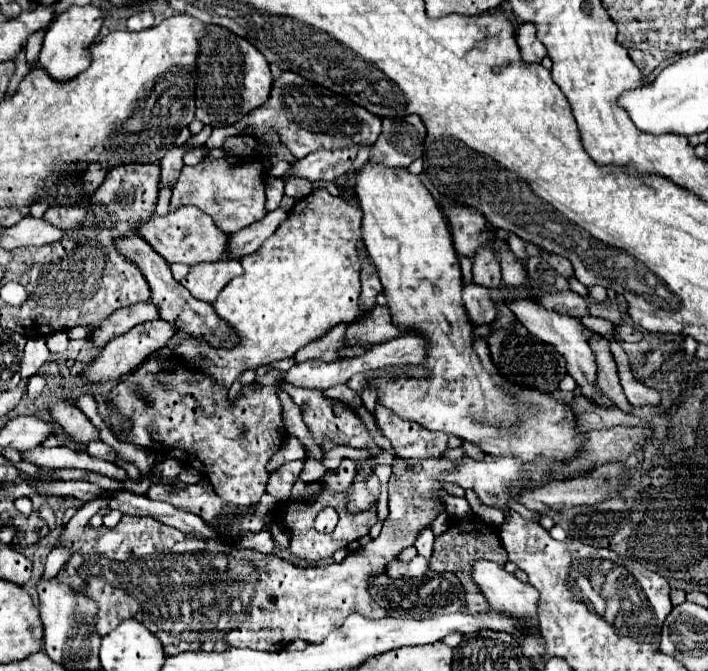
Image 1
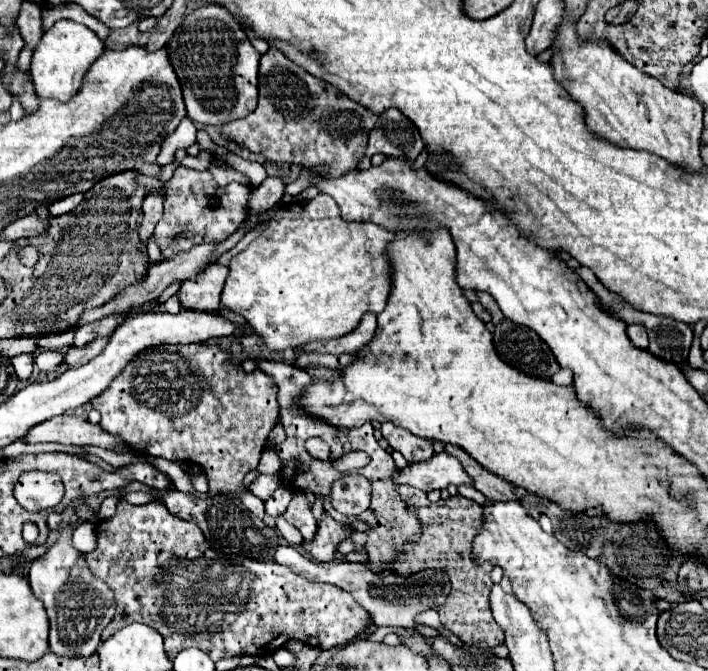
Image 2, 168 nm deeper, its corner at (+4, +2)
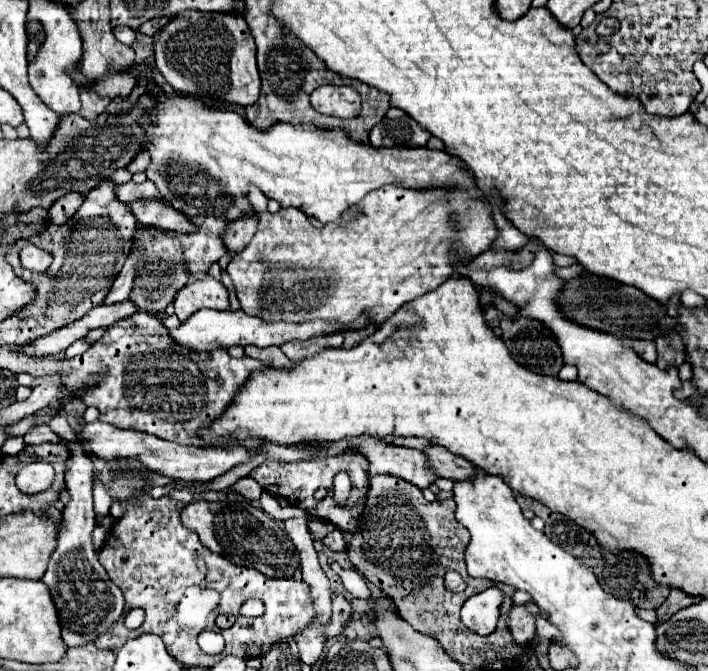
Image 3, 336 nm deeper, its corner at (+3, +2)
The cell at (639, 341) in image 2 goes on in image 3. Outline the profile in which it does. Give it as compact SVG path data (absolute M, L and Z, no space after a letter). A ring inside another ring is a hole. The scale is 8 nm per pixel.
M624 340L624 348L634 350L642 360L646 360L650 364L656 364L656 360L658 360L656 346L648 340Z

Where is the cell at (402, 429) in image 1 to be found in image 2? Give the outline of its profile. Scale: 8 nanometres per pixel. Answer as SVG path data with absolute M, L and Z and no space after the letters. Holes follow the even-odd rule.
M383 422L381 424L381 434L385 436L385 440L389 442L389 446L397 452L403 454L403 458L409 464L415 462L427 462L427 458L431 458L433 452L433 442L427 438L417 438L415 434L411 434L409 430L403 430L391 422Z

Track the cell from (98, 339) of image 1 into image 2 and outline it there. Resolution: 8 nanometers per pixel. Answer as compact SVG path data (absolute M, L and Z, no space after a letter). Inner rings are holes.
M99 336L95 338L91 344L83 346L83 348L77 348L77 346L71 346L69 352L65 354L65 362L67 366L81 366L81 364L87 364L91 358L95 358L97 354L101 354L101 350L107 346L111 336Z

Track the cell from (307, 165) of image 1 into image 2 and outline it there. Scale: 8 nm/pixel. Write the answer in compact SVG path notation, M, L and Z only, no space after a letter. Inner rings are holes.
M267 176L259 188L253 188L249 198L249 212L265 212L273 204L281 202L285 194L285 180L279 176Z

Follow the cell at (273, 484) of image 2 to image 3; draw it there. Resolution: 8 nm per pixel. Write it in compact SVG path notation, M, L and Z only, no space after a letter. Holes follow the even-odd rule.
M246 476L246 478L240 478L240 480L232 486L232 492L240 494L240 496L246 498L246 500L258 500L260 494L262 494L262 488L258 486L256 480L252 480L250 476Z

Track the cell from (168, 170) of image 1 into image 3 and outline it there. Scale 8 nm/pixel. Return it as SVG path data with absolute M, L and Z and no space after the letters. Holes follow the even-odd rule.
M138 250L138 252L132 252L130 258L126 260L126 264L122 266L120 274L116 276L116 282L112 284L112 290L108 292L108 298L104 298L102 304L112 304L112 302L124 302L124 298L130 296L130 290L132 290L132 282L136 278L136 262L140 262L144 258L144 254Z

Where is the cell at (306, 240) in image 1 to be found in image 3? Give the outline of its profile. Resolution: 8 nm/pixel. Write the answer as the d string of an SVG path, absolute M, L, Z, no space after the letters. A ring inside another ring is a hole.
M382 186L380 190L374 190L372 194L368 194L362 202L358 202L352 210L344 212L344 218L340 224L326 224L324 228L314 228L306 214L294 208L282 208L276 214L270 214L266 204L262 206L254 206L258 210L258 232L252 238L252 242L246 246L244 252L240 252L228 266L228 274L236 286L236 294L238 300L242 304L242 310L250 316L258 316L266 322L306 322L306 320L330 320L330 322L340 322L340 324L352 324L358 316L368 314L374 322L384 322L386 318L390 318L402 304L424 296L426 292L436 290L436 286L440 286L444 280L448 280L454 274L452 268L452 260L450 260L450 252L456 252L458 260L470 260L482 252L488 250L488 246L492 246L492 238L496 238L496 226L492 226L492 216L488 214L488 210L484 210L484 206L480 206L480 202L472 202L472 198L468 198L468 194L444 194L444 190L408 190L404 186ZM452 214L460 214L460 222L452 222Z

